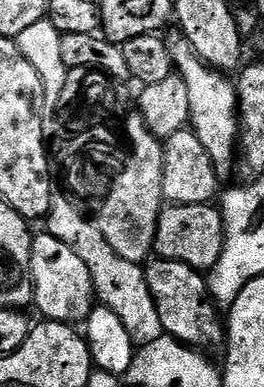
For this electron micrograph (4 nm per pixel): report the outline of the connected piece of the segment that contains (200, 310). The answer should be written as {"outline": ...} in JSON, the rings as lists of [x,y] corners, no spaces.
{"outline":[[[160,257],[150,258],[144,264],[144,269],[147,285],[151,285],[151,293],[159,309],[159,321],[163,321],[168,338],[177,339],[194,349],[209,349],[205,347],[217,347],[220,343],[222,346],[226,342],[227,327],[222,312],[209,292],[206,276],[202,272],[196,271],[191,265],[183,265],[183,261]]]}

